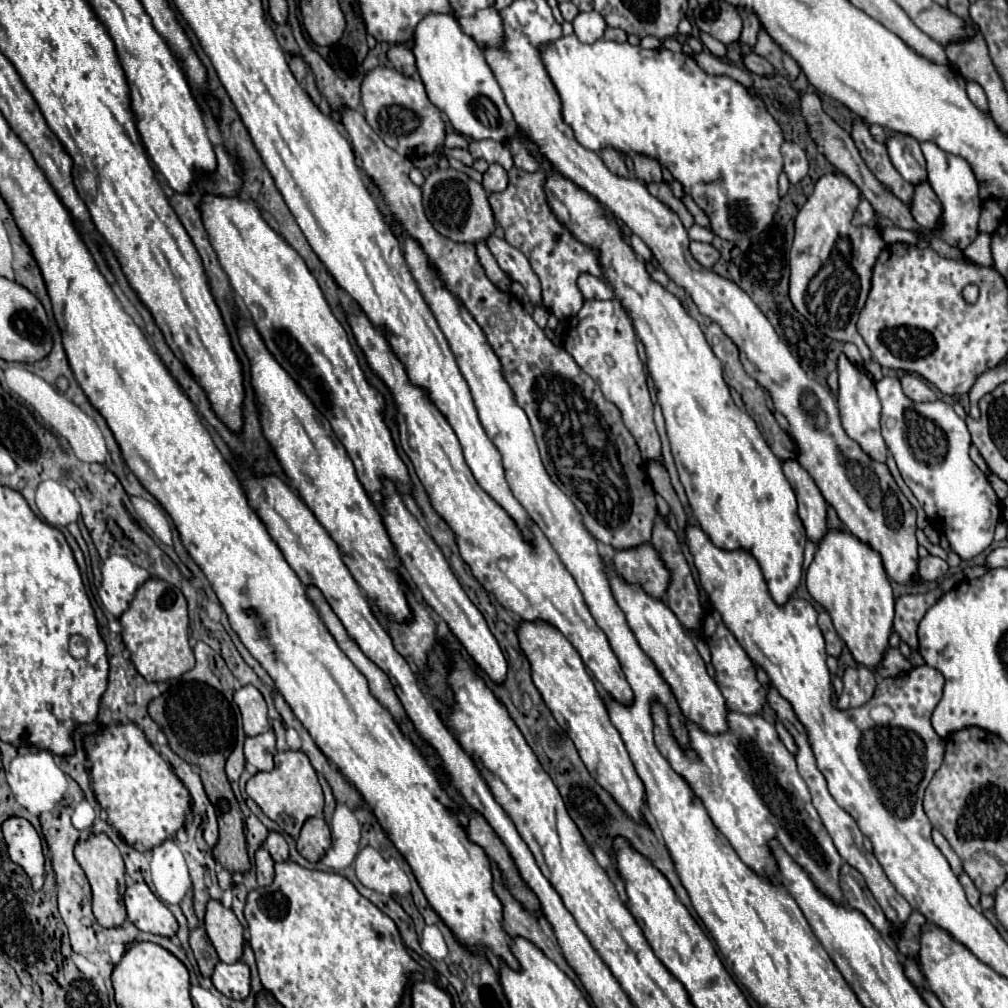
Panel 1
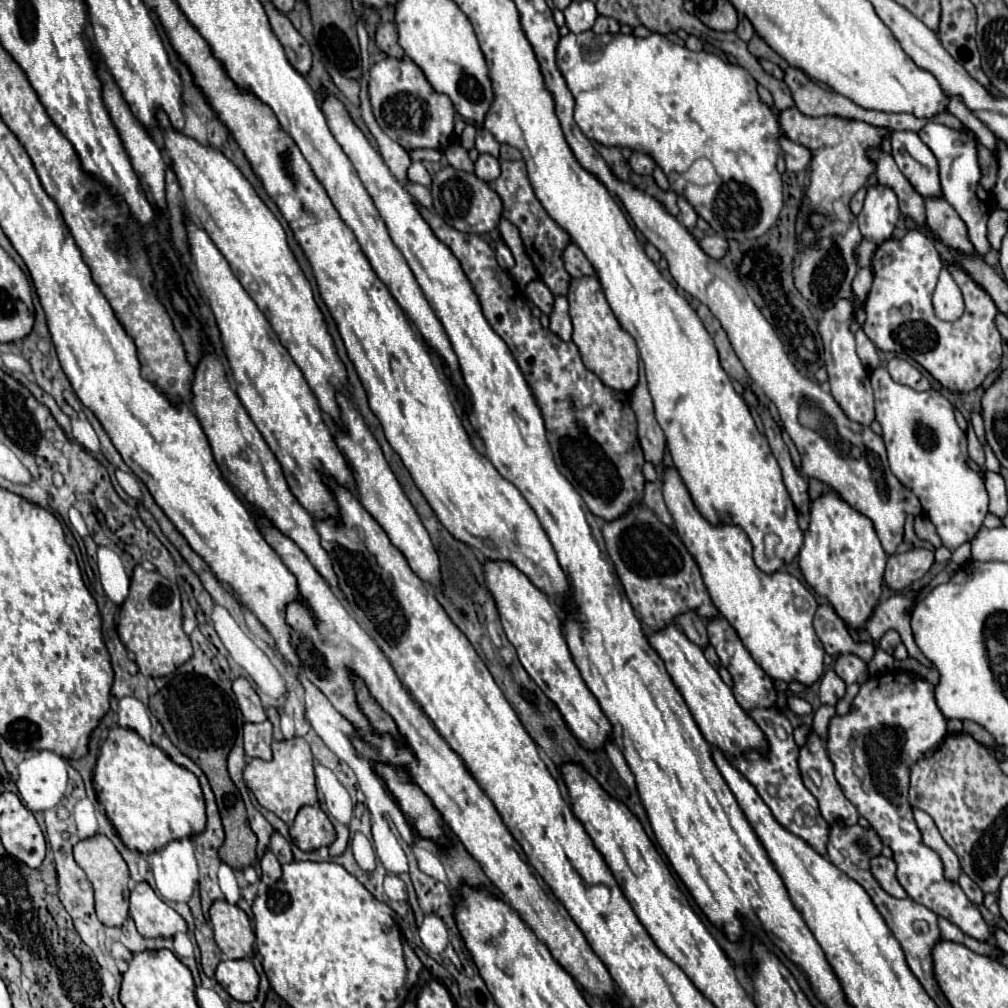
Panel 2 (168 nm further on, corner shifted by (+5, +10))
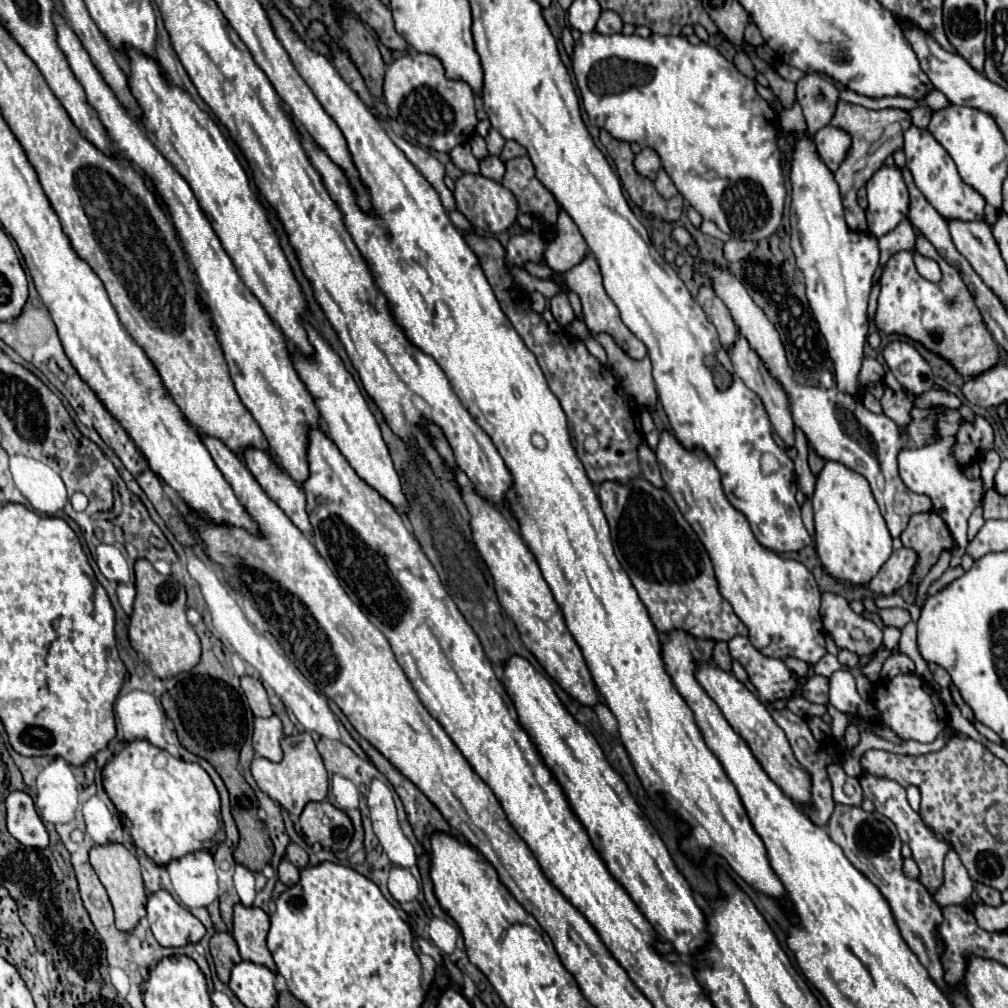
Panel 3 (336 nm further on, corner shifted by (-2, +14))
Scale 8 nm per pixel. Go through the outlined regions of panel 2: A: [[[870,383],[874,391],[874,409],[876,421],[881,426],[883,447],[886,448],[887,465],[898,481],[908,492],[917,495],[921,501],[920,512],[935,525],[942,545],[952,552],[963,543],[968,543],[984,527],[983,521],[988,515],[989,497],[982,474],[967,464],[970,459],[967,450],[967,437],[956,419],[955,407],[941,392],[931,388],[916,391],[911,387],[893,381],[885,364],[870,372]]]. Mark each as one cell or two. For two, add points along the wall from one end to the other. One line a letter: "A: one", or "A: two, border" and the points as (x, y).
A: one

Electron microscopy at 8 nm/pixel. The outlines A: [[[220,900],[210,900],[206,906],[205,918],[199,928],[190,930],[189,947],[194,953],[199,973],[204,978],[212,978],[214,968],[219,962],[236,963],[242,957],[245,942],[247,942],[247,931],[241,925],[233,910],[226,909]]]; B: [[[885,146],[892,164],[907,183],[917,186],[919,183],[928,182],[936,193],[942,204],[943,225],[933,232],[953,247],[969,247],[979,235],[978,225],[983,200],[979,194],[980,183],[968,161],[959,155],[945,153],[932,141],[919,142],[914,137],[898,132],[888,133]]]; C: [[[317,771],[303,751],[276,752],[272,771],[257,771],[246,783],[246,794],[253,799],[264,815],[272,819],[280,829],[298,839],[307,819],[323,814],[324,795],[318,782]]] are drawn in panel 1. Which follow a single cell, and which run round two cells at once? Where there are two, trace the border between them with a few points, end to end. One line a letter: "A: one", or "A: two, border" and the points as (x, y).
A: two, border (200, 926), (205, 930), (220, 961)
B: two, border (920, 142), (920, 150), (925, 160), (927, 181)
C: one

